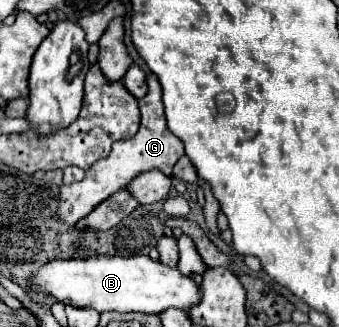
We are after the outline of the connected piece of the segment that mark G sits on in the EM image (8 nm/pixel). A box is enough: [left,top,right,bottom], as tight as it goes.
[57,71,185,225]

